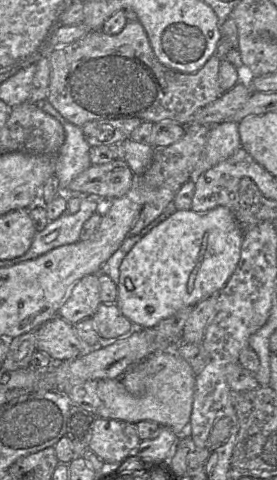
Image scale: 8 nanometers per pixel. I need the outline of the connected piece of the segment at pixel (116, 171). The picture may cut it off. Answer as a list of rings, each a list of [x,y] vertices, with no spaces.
[[[118,158],[106,164],[92,164],[72,180],[69,190],[116,199],[132,188],[135,179],[126,161]]]

